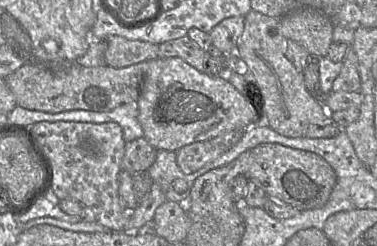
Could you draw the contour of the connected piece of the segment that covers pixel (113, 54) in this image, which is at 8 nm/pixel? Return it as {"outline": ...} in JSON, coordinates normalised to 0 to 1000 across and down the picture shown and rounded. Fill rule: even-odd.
{"outline":[[[313,142],[281,150],[281,171],[279,264],[292,272],[326,276],[419,232],[416,179],[374,163],[340,163]]]}

